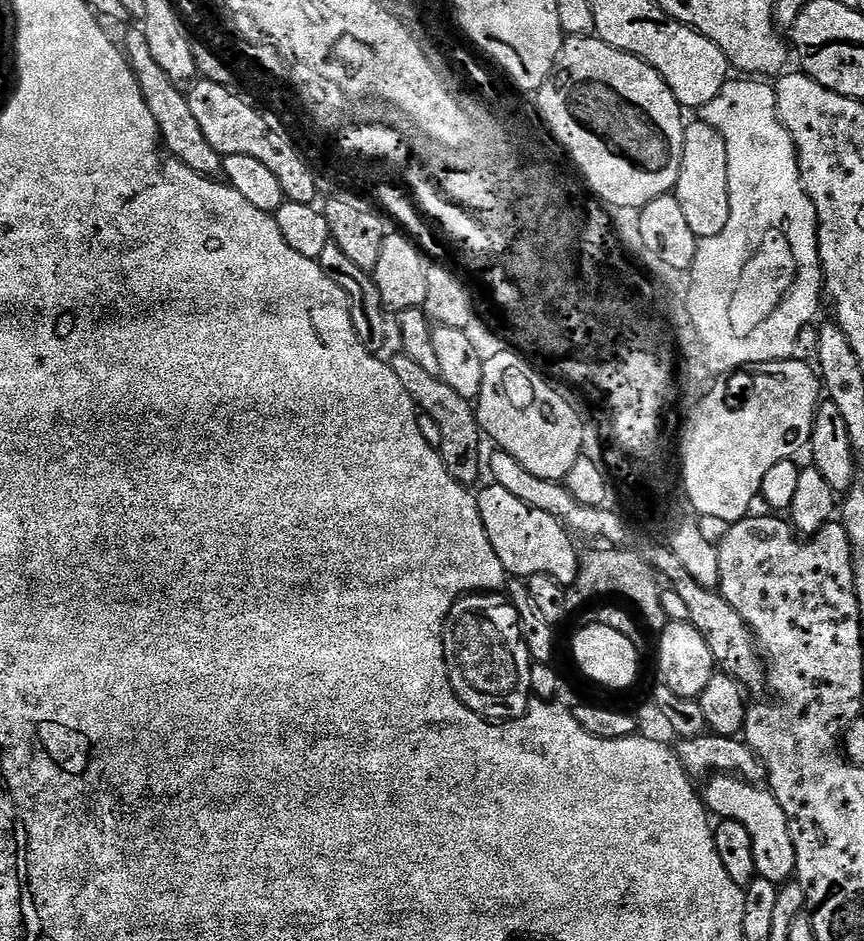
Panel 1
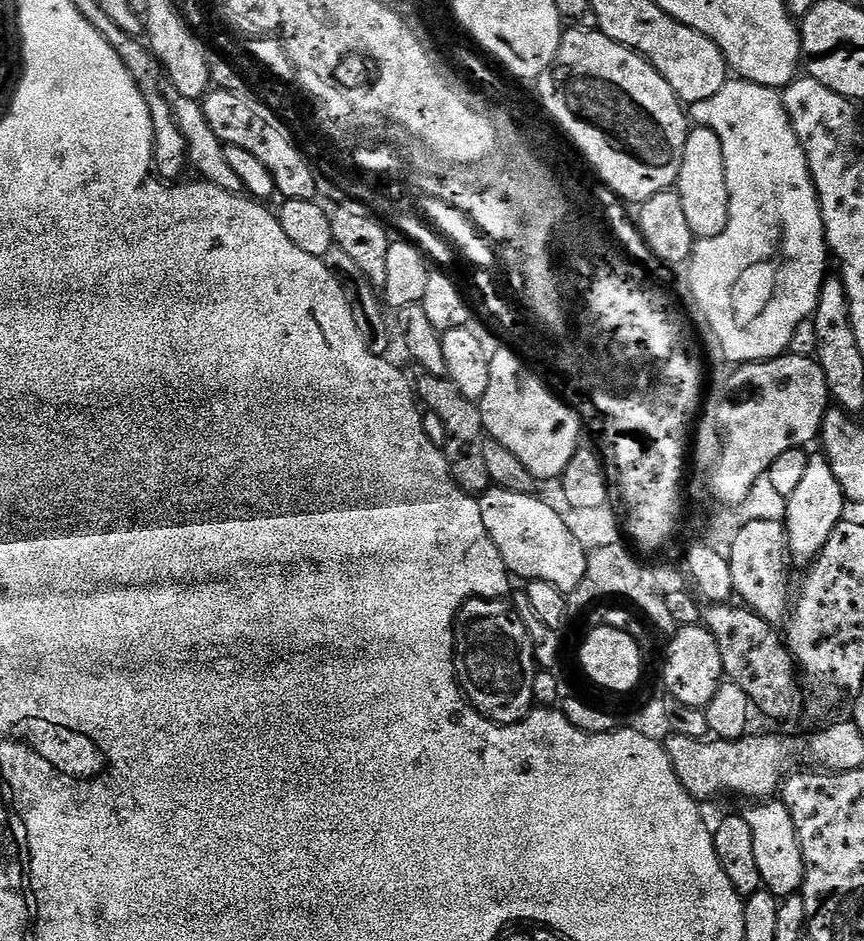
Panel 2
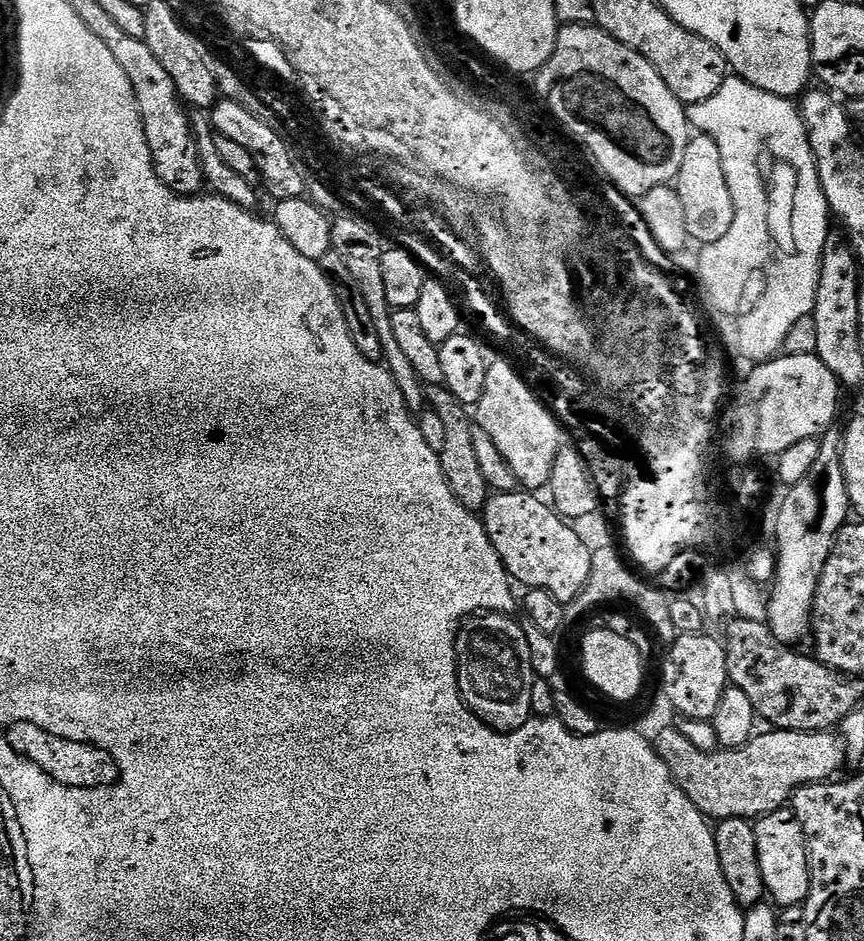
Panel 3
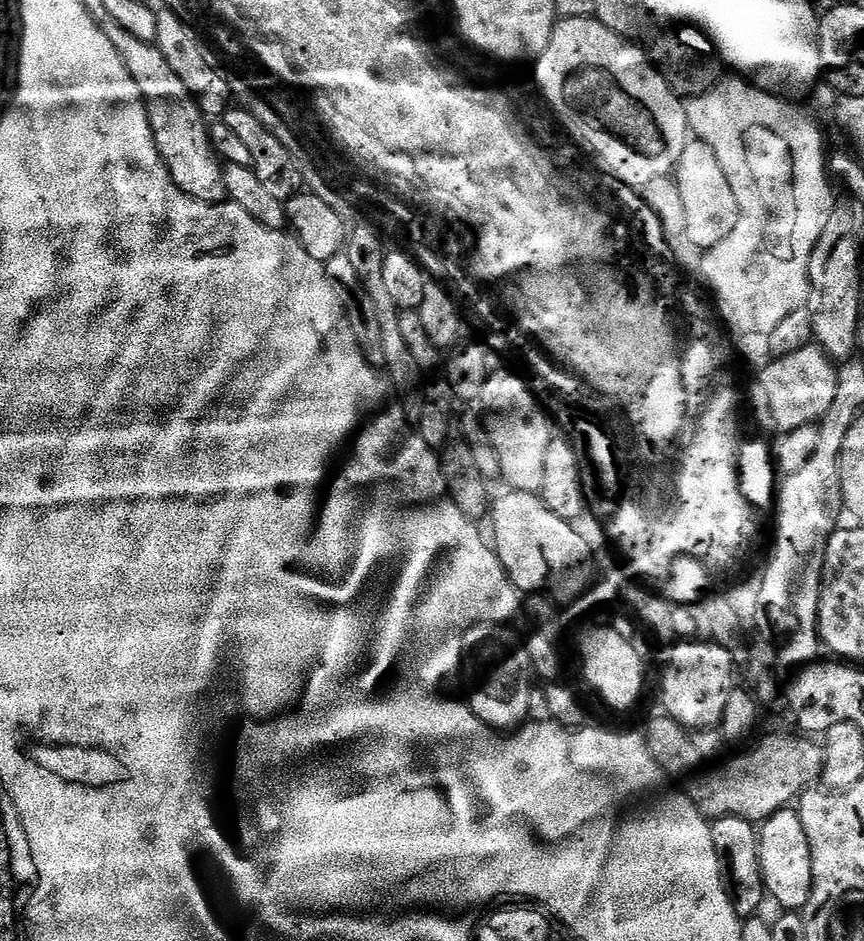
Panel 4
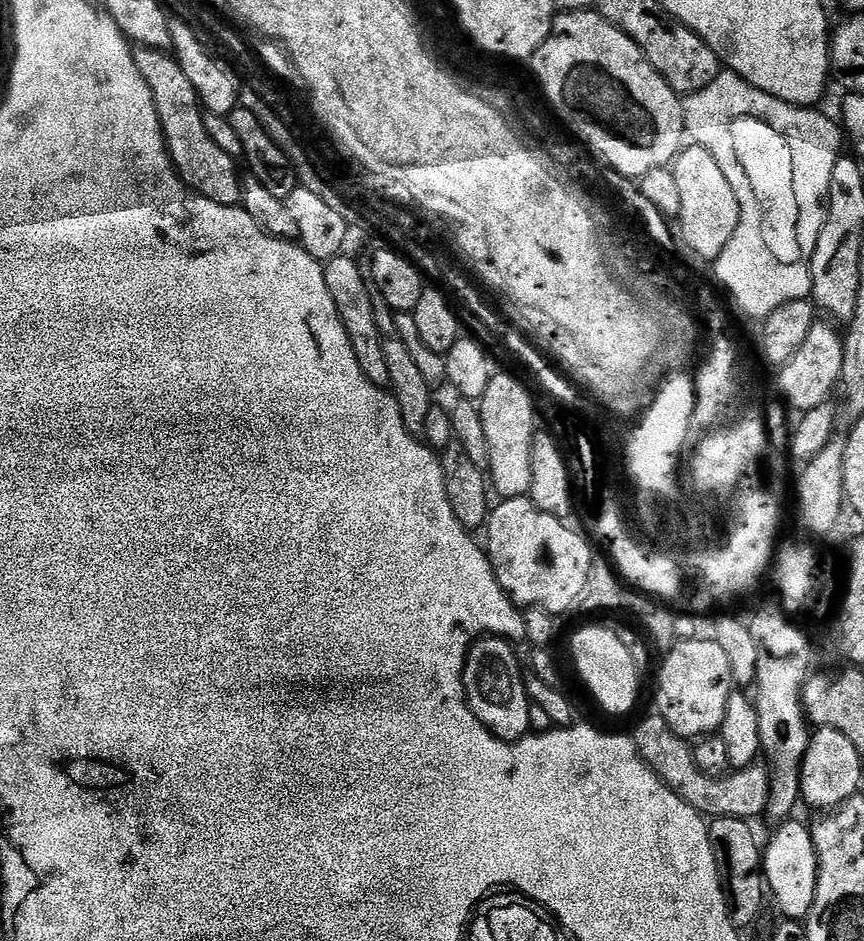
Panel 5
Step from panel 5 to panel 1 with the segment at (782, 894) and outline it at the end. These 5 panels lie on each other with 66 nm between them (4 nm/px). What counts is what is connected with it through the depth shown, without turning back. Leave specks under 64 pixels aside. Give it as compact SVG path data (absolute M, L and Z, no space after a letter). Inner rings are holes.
M713 774L707 777L708 784L702 788L704 807L720 820L737 820L746 826L750 842L754 842L754 862L759 879L769 880L778 886L793 879L796 870L794 842L790 838L790 826L782 806L772 796L767 787L759 788L756 782L731 774Z

